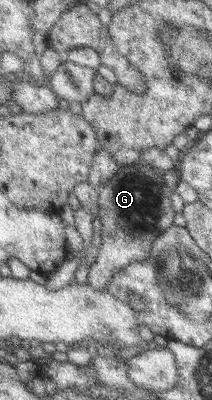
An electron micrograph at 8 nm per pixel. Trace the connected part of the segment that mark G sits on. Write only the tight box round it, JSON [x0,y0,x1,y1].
[87,162,177,290]

